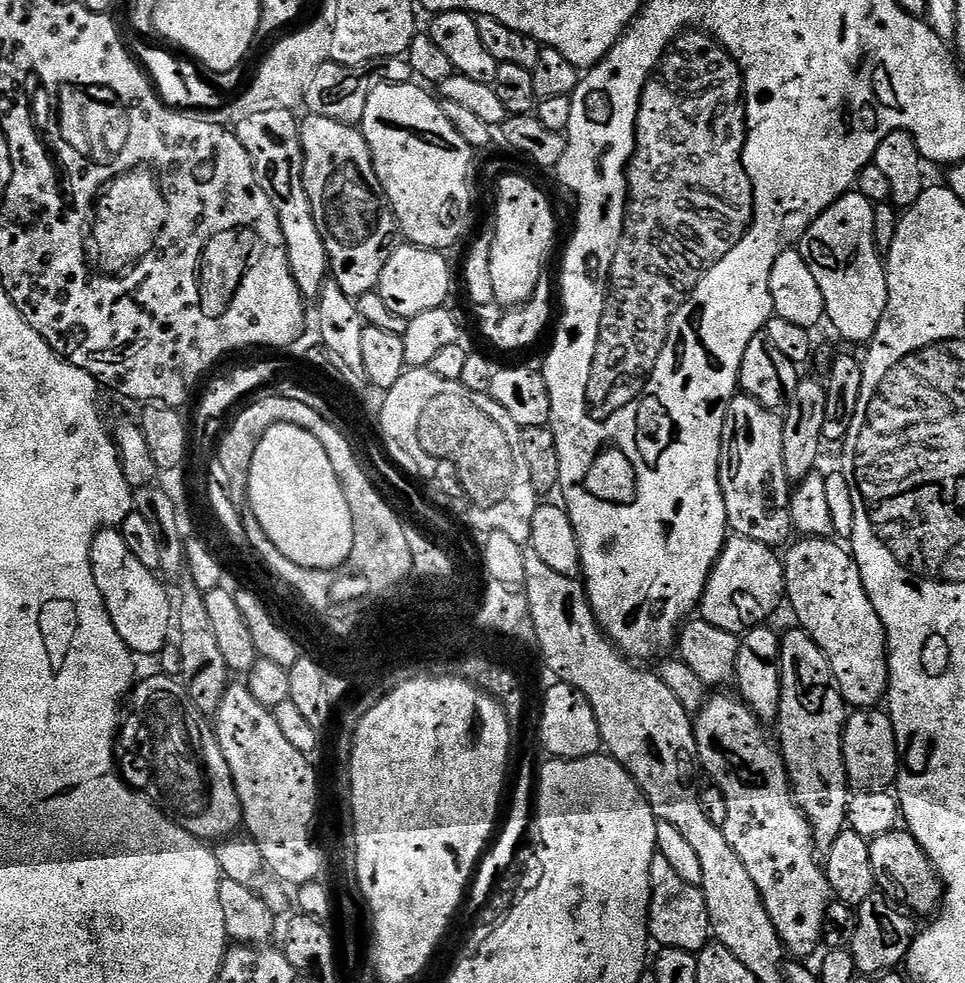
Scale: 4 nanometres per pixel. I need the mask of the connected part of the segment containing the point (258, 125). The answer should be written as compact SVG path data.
M291 108L262 110L262 114L250 114L235 121L234 131L238 142L242 142L252 156L258 186L266 190L266 198L270 198L270 206L274 206L274 214L278 214L278 226L282 226L282 238L288 247L290 274L294 274L294 282L298 282L298 290L305 301L312 302L329 279L330 269L326 242L322 242L322 234L318 234L318 222L314 222L304 185L304 151L300 141L300 120L296 115Z

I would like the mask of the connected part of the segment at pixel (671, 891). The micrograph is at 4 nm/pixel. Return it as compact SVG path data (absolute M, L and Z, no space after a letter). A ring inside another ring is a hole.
M659 854L650 862L650 910L648 911L648 934L657 940L660 948L677 948L698 954L710 943L712 923L708 920L704 889L685 882Z

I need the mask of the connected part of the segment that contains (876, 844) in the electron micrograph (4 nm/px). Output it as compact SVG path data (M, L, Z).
M907 830L882 834L871 840L870 866L874 870L876 888L897 905L905 909L913 908L908 910L915 913L917 917L918 915L931 917L941 907L940 876L934 870L930 858L926 858L922 846L918 846L916 839Z

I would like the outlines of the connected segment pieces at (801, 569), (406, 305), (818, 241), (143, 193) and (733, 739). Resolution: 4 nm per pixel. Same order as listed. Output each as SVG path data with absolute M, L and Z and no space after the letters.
M832 538L797 539L787 549L788 556L783 557L784 591L797 611L796 624L808 633L809 638L821 648L824 657L830 662L832 677L836 679L836 687L839 688L845 705L856 710L872 710L888 694L888 633L862 586L862 574L858 570L856 559L847 547L839 548L835 542L837 543Z
M401 243L390 254L386 266L382 266L380 287L382 302L393 314L409 321L413 316L426 314L426 310L445 307L452 292L452 268L443 251L419 248L416 244Z
M848 192L813 222L798 245L806 266L810 266L810 274L814 274L822 289L827 323L832 323L842 339L861 346L867 345L878 330L888 301L886 260L876 247L875 213L874 204L862 193Z
M133 169L116 177L101 193L94 210L92 231L100 258L99 267L114 274L133 267L155 247L156 233L163 229L167 216L167 197L149 169Z
M732 696L705 699L704 709L695 713L694 727L700 767L707 779L720 787L726 798L724 837L726 842L730 842L730 850L738 854L742 866L746 866L754 886L758 886L758 894L762 898L766 914L770 914L770 922L774 922L774 930L781 944L791 955L792 952L796 955L793 957L808 958L804 956L810 955L819 946L820 935L824 932L828 896L830 900L828 880L818 856L816 860L818 849L812 837L810 822L792 797L792 783L777 741L768 737L769 729L744 705L744 701Z

